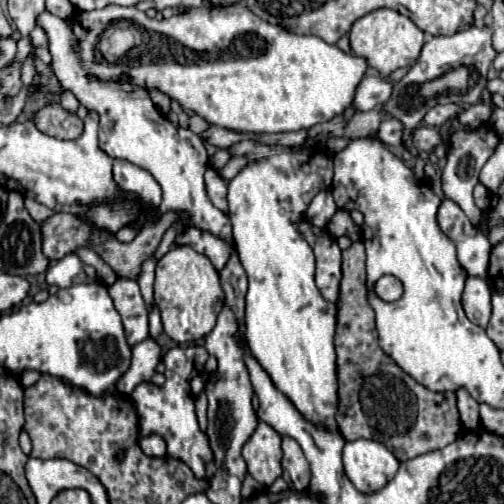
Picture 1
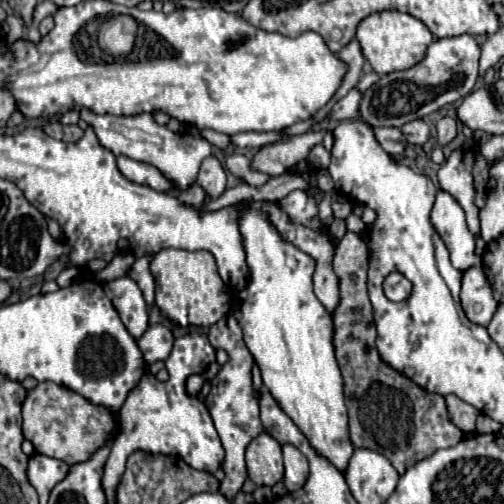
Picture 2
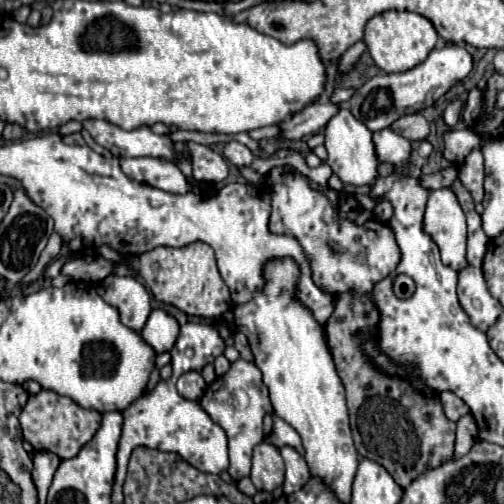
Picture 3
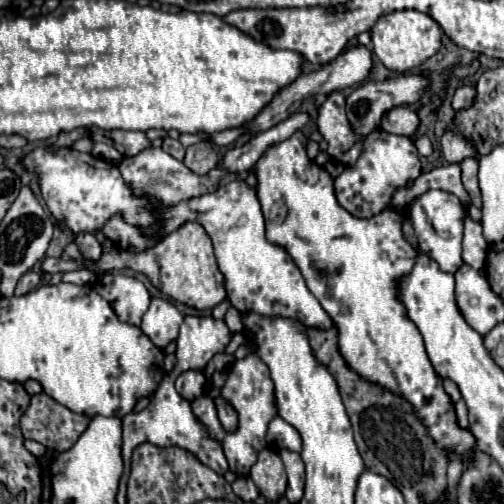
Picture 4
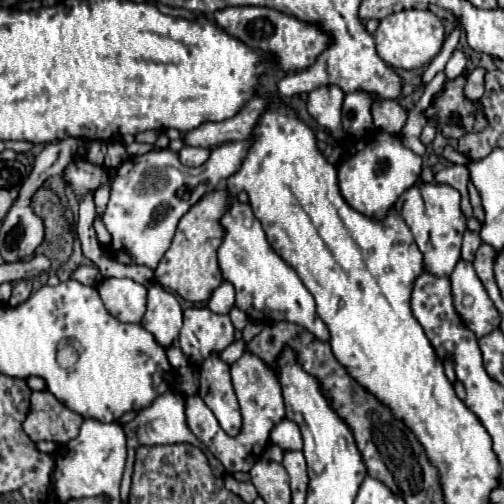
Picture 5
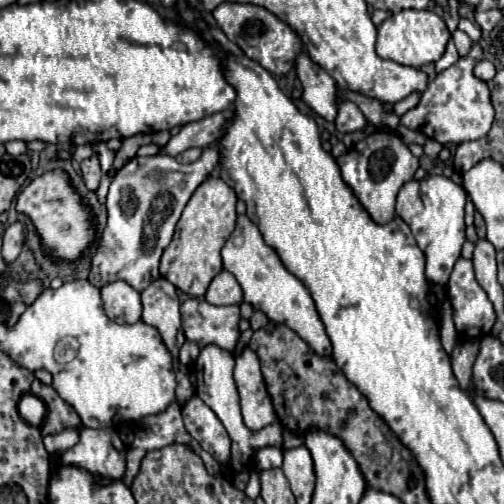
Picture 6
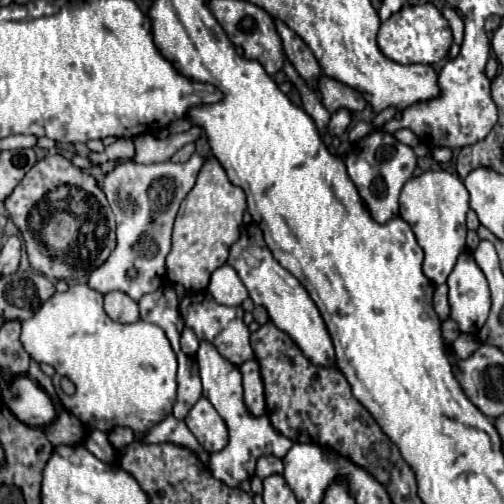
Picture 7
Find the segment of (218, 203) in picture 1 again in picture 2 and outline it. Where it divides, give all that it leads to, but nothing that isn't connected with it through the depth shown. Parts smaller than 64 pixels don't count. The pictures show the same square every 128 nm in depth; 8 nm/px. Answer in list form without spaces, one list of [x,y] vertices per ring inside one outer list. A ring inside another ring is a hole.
[[[208,156],[202,162],[196,180],[206,190],[208,198],[218,198],[226,190],[226,170],[216,156]]]

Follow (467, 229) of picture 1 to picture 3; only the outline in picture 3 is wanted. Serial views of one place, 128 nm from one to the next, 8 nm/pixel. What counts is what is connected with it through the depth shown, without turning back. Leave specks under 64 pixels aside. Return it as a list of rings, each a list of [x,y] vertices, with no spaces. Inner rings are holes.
[[[450,188],[430,192],[424,212],[424,232],[432,236],[440,248],[442,264],[452,270],[462,270],[466,262],[466,218]]]

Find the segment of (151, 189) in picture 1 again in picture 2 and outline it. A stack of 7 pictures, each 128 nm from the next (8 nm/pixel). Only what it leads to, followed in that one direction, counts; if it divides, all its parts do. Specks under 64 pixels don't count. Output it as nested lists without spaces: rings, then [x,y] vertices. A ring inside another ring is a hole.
[[[118,156],[118,168],[120,168],[120,172],[122,172],[128,180],[132,180],[132,182],[136,182],[136,184],[146,184],[146,186],[150,186],[150,188],[154,188],[154,190],[158,190],[158,192],[168,192],[168,190],[174,188],[172,180],[168,180],[168,178],[166,178],[156,166],[152,166],[152,164],[136,162],[136,160],[128,158],[128,156]]]

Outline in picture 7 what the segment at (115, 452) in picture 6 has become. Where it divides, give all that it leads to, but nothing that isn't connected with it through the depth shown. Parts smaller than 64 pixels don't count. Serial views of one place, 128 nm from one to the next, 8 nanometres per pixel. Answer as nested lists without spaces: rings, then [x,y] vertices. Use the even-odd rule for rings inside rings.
[[[92,430],[92,434],[86,438],[84,442],[86,450],[90,450],[96,458],[104,460],[104,462],[114,462],[114,456],[116,456],[116,450],[110,446],[108,438],[104,432],[100,430]]]

